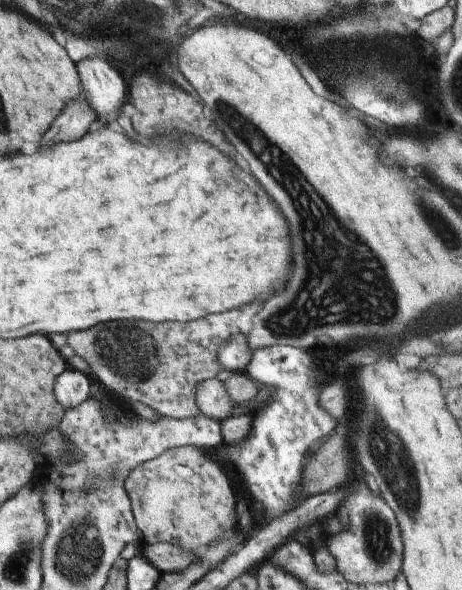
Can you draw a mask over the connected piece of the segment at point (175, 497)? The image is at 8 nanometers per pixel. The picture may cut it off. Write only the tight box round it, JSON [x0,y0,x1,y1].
[125,446,236,554]

